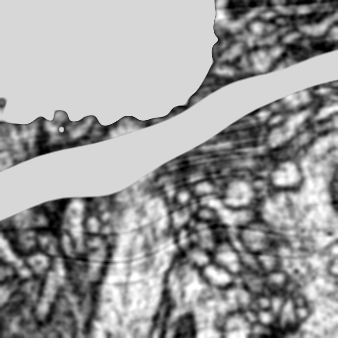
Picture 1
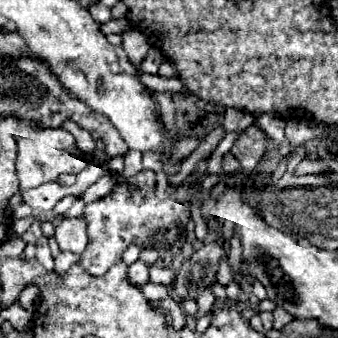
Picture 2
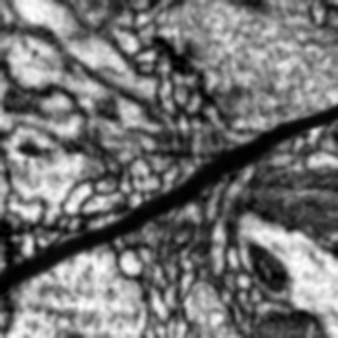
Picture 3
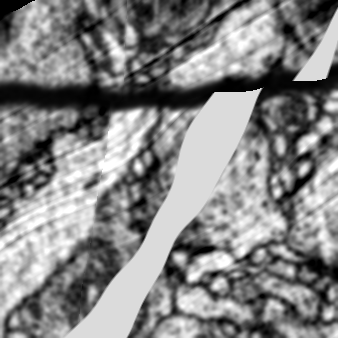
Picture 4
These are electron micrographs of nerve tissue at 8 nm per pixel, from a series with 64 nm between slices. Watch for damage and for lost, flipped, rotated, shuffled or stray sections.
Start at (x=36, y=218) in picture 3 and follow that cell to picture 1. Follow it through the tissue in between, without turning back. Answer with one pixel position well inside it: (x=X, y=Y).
(x=238, y=337)

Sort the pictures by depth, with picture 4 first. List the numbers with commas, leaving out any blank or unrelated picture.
4, 2, 3, 1

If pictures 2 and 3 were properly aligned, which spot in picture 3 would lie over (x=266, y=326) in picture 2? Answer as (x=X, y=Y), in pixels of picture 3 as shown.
(x=240, y=302)

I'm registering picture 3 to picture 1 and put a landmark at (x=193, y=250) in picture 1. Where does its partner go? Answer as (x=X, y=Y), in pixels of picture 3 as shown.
(x=109, y=187)

